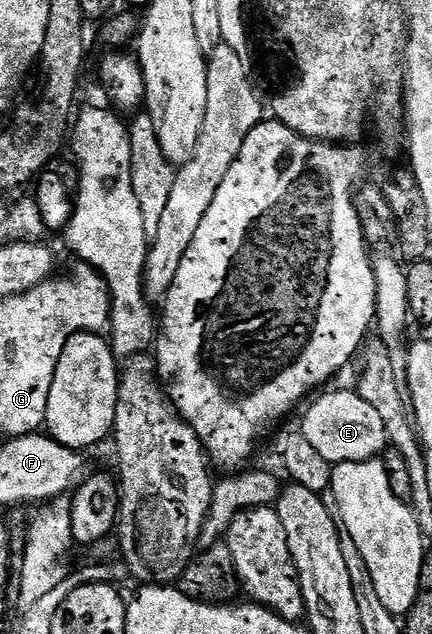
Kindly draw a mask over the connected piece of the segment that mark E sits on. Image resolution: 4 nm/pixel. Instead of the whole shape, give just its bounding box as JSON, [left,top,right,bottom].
[302,390,389,465]

